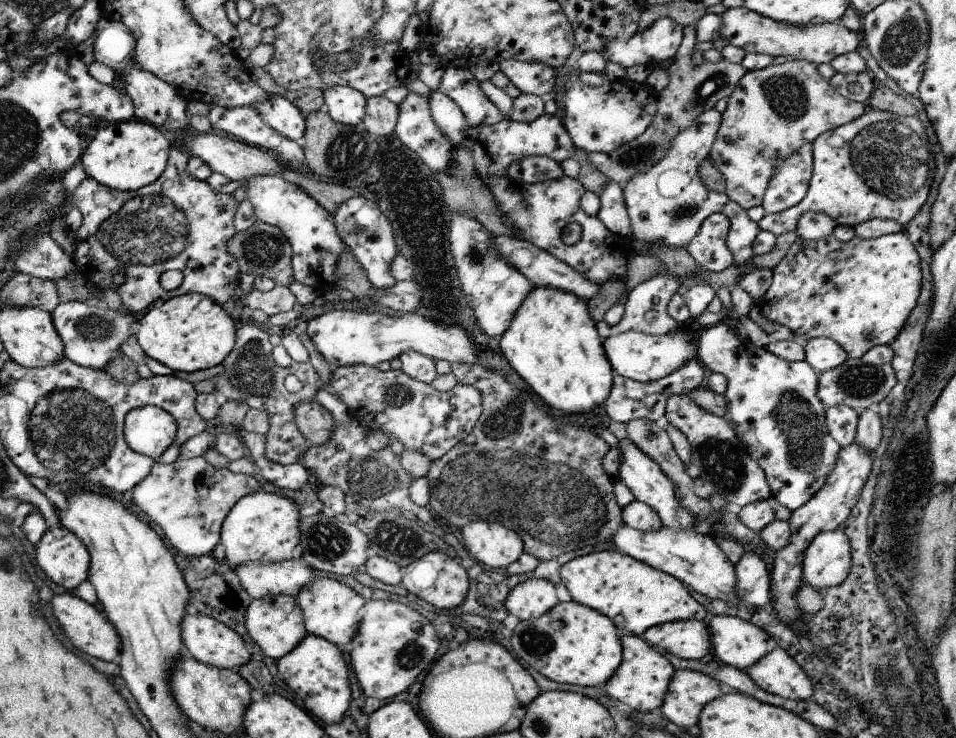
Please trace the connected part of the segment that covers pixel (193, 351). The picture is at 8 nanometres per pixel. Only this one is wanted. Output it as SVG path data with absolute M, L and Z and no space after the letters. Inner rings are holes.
M188 293L170 298L169 301L164 301L162 306L155 304L154 308L148 310L144 318L139 320L139 323L141 327L136 337L145 354L173 371L196 372L196 370L223 364L225 358L233 352L234 345L237 344L237 336L234 336L237 332L230 314L222 308L222 304L214 302L205 294Z

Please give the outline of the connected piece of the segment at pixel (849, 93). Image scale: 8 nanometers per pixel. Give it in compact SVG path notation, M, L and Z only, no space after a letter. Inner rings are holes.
M869 71L847 75L834 73L832 78L829 78L829 81L838 94L846 97L848 100L852 99L866 104L877 85L876 80Z

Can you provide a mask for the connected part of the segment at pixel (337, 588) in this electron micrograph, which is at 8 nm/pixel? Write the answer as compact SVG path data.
M313 577L295 598L305 615L305 627L310 635L318 635L336 646L346 646L357 634L361 624L362 608L365 601L362 595L338 580Z

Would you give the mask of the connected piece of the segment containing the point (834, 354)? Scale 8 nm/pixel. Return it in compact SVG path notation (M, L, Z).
M814 337L805 344L805 360L817 373L836 368L848 357L842 346L828 337Z

